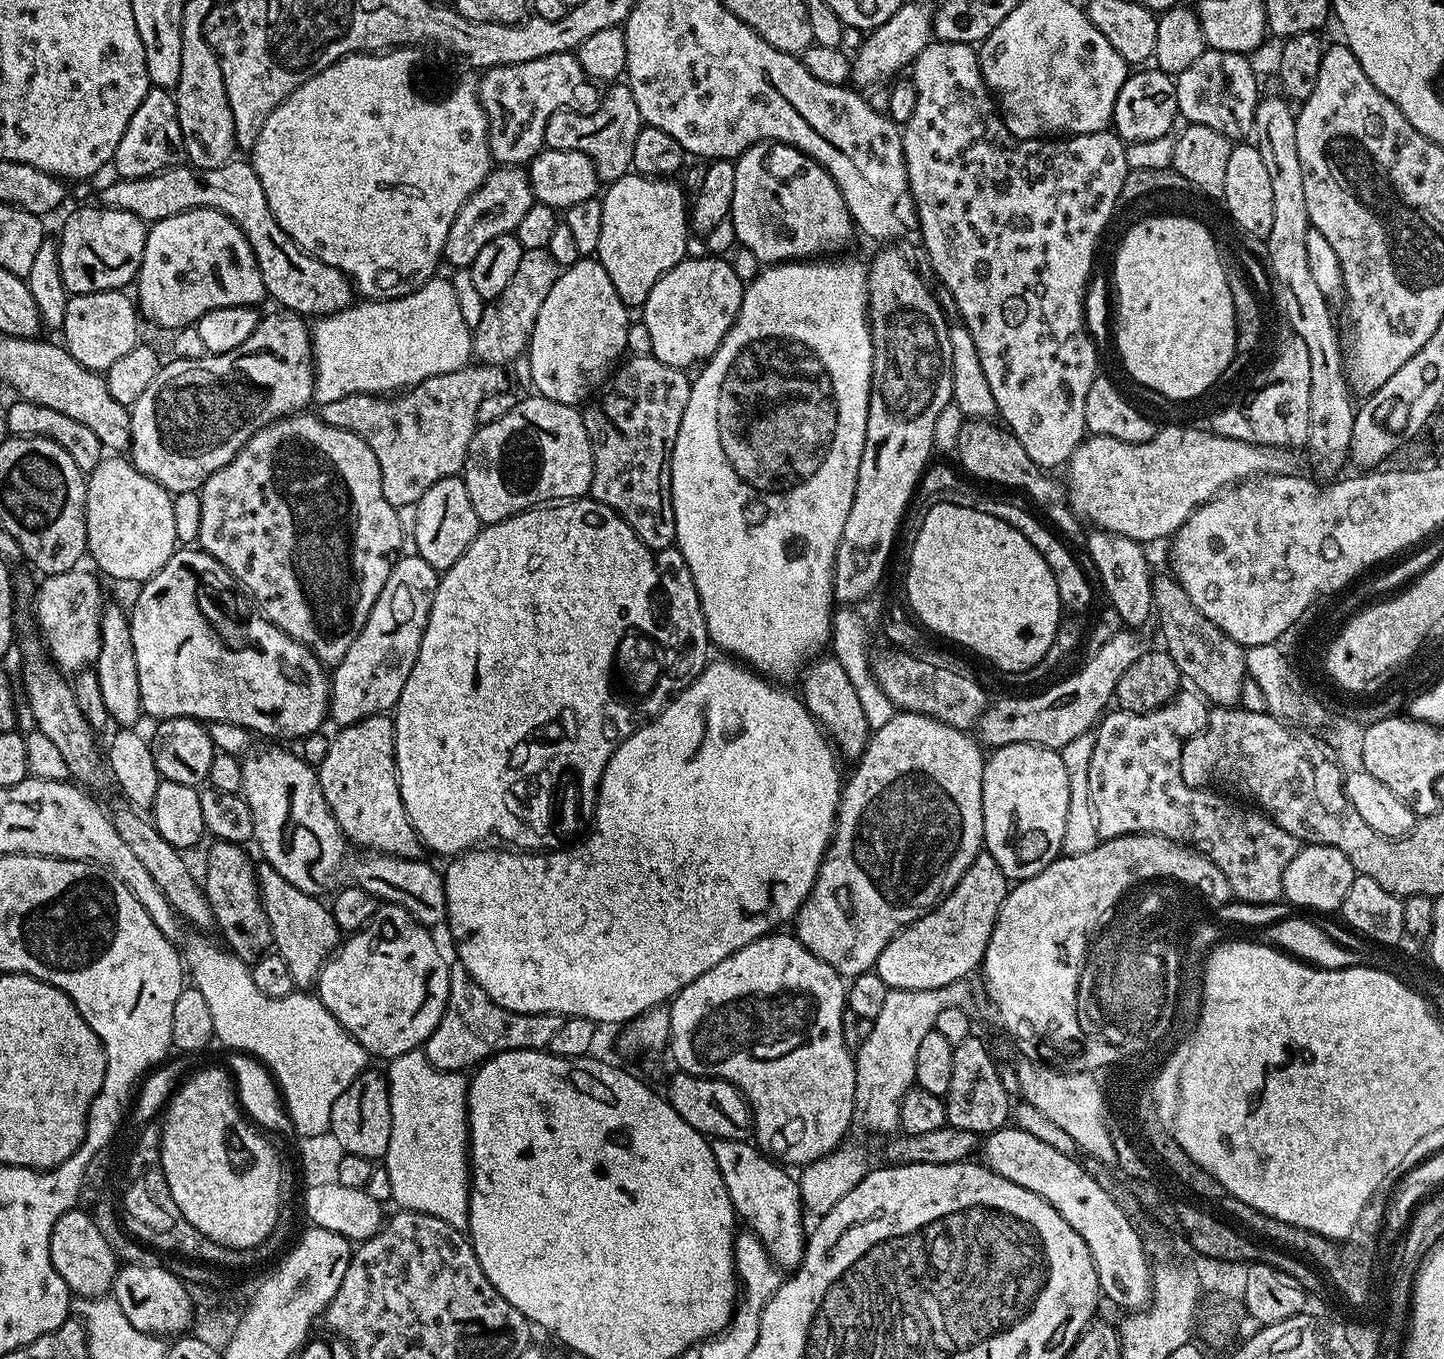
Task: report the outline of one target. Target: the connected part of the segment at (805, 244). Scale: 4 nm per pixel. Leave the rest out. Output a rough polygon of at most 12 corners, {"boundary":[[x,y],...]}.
{"boundary":[[790,144],[735,161],[730,225],[761,265],[840,254],[852,215]]}

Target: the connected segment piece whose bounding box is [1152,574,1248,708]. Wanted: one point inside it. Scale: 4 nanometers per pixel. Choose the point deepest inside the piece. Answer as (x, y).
(1207, 657)

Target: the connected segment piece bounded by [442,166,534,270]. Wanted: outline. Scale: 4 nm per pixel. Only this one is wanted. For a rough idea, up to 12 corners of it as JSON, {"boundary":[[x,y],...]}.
{"boundary":[[493,167],[458,210],[443,259],[467,269],[530,210],[523,167]]}

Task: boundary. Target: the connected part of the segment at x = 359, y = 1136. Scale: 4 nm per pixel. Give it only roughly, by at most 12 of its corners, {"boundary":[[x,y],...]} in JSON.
{"boundary":[[360,1072],[334,1102],[330,1131],[347,1155],[390,1146],[385,1073]]}

